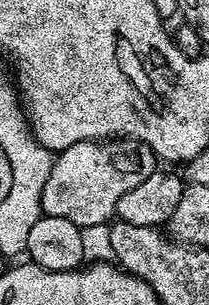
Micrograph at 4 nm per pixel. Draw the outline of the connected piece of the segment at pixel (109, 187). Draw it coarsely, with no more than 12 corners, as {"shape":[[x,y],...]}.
{"shape":[[81,141],[53,158],[41,212],[83,231],[156,172],[150,149]]}

